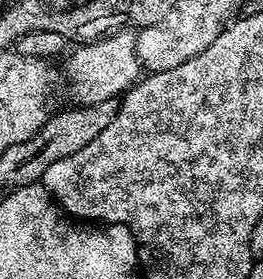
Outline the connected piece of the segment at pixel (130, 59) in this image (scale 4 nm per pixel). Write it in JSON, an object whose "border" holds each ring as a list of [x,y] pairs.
{"border":[[[113,32],[99,38],[97,42],[77,45],[67,58],[68,90],[72,93],[72,98],[76,101],[73,103],[77,107],[93,106],[111,98],[119,99],[136,85],[142,74],[140,58],[136,54],[136,40],[128,32]]]}

